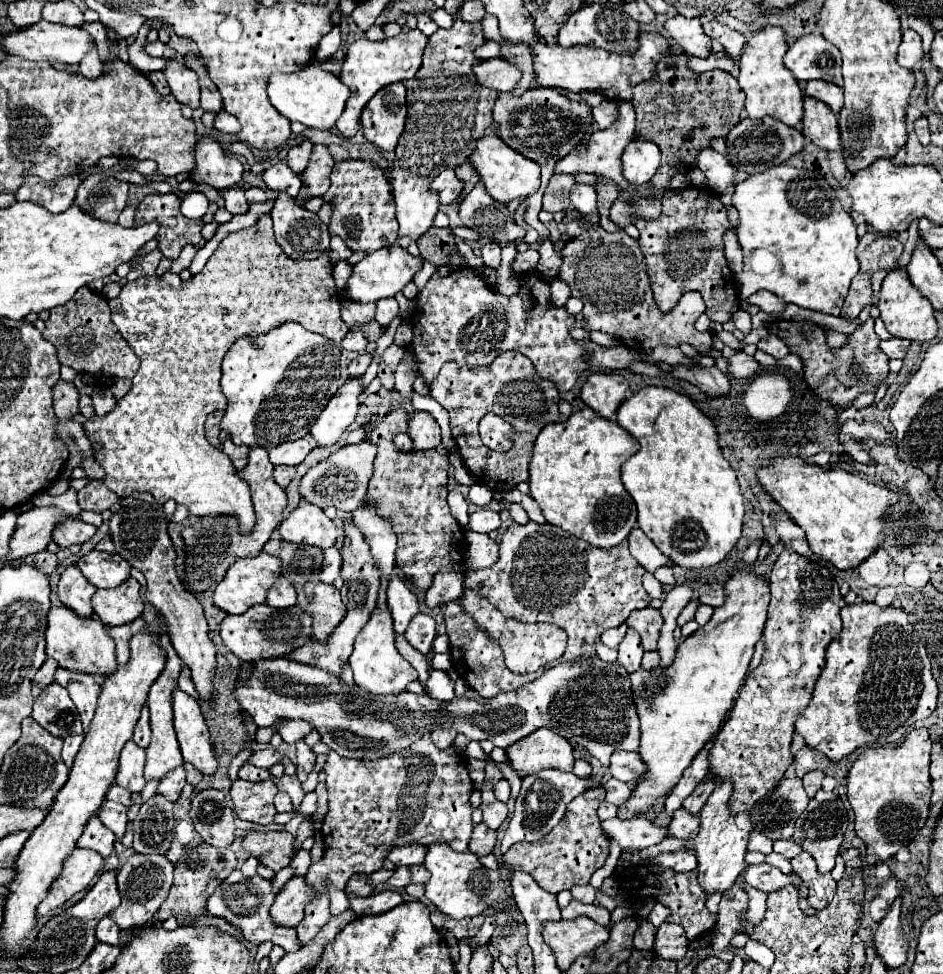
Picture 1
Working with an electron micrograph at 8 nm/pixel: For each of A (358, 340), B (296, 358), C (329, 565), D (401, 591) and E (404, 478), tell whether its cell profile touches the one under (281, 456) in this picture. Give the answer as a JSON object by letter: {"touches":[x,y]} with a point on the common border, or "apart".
{"A":"apart","B":{"touches":[284,442]},"C":"apart","D":"apart","E":"apart"}

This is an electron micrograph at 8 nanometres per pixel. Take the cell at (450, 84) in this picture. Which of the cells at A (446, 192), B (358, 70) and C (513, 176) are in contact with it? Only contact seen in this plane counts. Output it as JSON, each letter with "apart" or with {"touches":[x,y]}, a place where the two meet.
{"A":{"touches":[434,178]},"B":{"touches":[421,62]},"C":{"touches":[476,144]}}

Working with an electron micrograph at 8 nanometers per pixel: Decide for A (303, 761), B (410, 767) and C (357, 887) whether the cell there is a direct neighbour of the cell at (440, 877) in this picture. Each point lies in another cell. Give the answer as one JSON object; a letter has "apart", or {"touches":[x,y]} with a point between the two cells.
{"A":"apart","B":{"touches":[447,844]},"C":"apart"}

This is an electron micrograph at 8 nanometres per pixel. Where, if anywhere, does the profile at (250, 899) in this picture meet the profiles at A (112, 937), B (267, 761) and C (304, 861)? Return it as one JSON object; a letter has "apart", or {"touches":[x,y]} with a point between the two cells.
{"A":"apart","B":"apart","C":"apart"}

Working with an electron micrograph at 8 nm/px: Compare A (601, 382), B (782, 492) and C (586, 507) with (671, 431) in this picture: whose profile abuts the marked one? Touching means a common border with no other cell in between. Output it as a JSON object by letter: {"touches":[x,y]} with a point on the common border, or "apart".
{"A":{"touches":[618,406]},"B":"apart","C":{"touches":[624,462]}}

